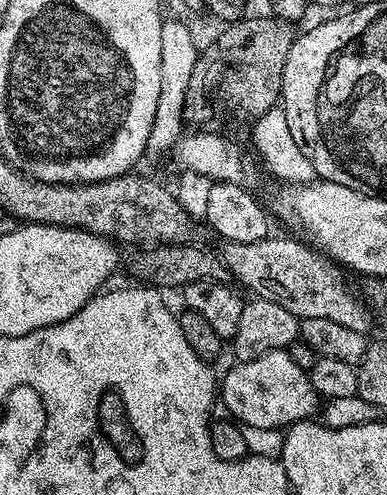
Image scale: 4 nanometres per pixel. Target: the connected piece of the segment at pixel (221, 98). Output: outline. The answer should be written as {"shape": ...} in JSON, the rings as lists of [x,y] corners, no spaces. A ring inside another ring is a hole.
{"shape":[[[245,17],[227,24],[228,27],[208,48],[201,50],[196,56],[194,73],[190,77],[190,89],[186,89],[184,114],[196,125],[208,125],[219,113],[220,107],[237,107],[244,115],[255,117],[266,113],[270,108],[280,103],[282,89],[282,73],[284,58],[290,53],[290,45],[294,38],[293,24],[283,19],[267,17],[268,19],[251,19]]]}

